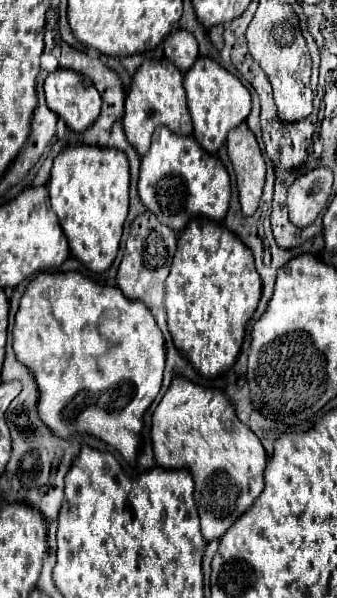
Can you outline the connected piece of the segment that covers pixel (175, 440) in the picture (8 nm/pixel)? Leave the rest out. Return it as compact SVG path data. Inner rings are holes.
M176 375L152 415L152 445L160 467L186 467L190 471L206 541L220 539L262 493L266 451L260 439L234 415L232 403L218 389L200 387Z

